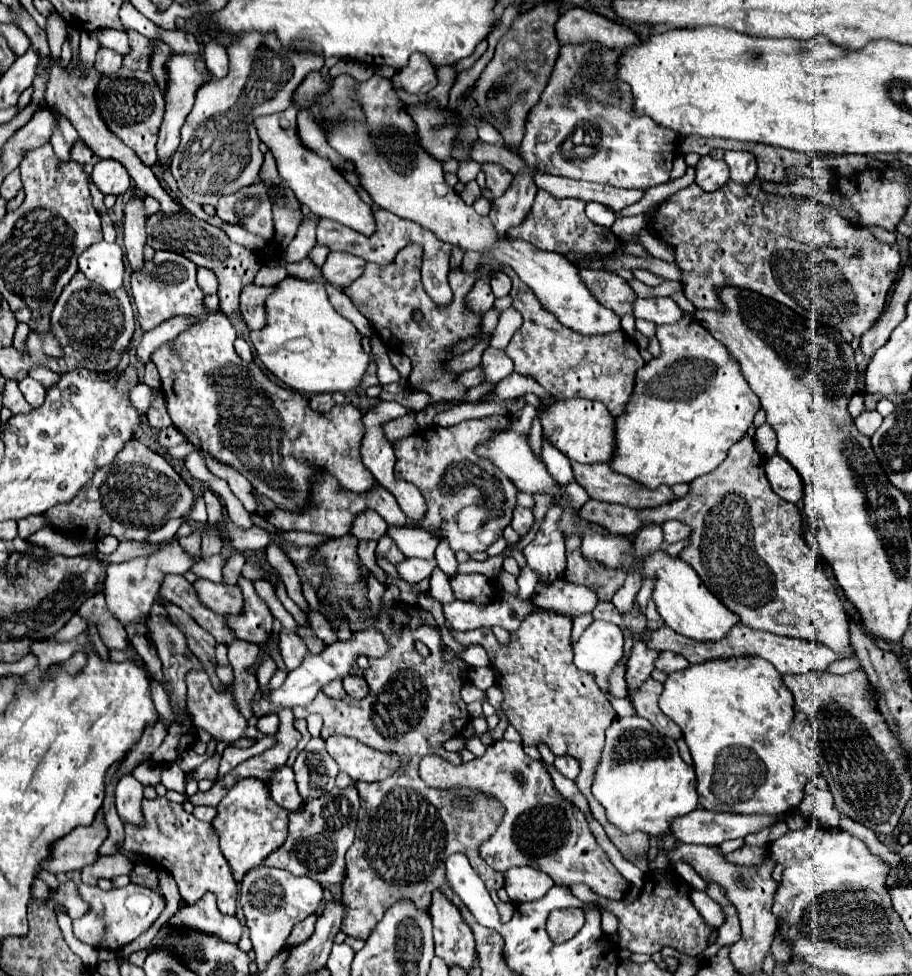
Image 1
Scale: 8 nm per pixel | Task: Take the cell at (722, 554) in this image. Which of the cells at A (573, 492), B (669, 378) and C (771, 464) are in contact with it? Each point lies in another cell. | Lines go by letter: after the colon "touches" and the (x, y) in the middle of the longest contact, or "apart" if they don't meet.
A: touches (584, 503)
B: touches (721, 462)
C: touches (771, 486)

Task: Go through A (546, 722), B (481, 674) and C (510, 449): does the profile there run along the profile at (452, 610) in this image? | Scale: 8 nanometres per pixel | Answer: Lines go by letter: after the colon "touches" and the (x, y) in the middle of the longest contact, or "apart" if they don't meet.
A: touches (471, 629)
B: apart
C: apart

